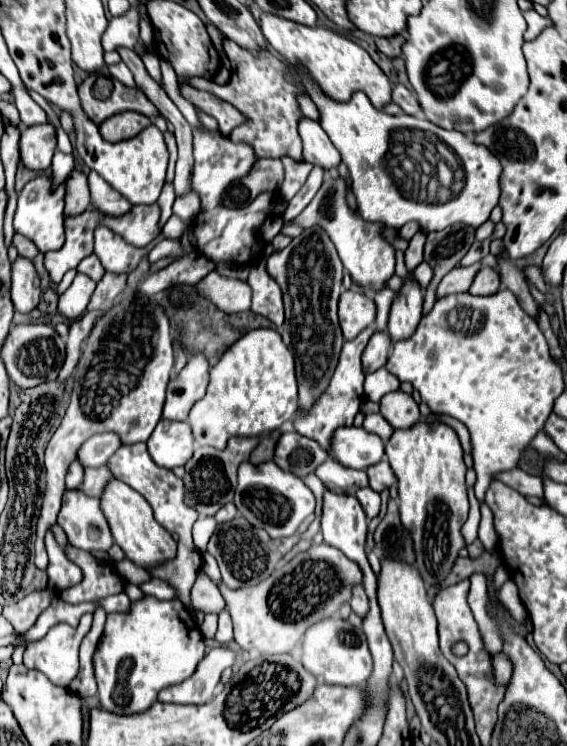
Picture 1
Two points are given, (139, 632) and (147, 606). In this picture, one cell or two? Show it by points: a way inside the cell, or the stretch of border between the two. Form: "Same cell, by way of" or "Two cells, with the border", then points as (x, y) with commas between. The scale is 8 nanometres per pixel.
Same cell, by way of (150, 618)

